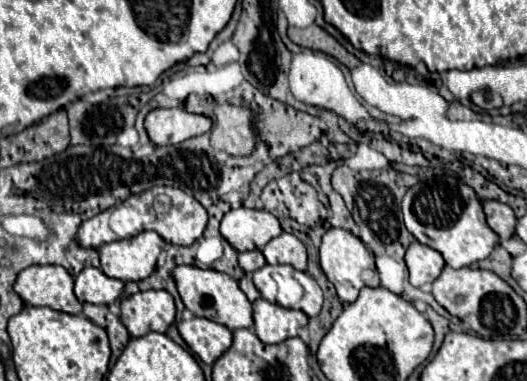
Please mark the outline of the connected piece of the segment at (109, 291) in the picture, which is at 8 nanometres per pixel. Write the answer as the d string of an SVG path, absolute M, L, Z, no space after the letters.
M87 266L75 276L75 296L79 302L111 304L123 292L125 282L105 276L99 268Z

